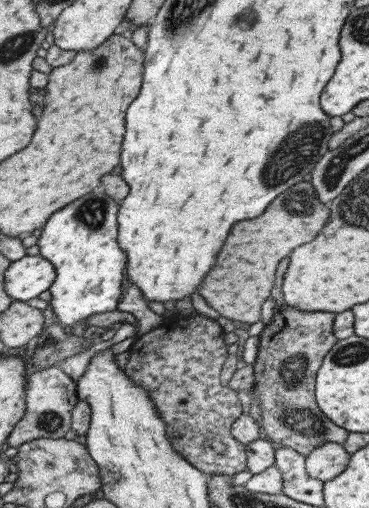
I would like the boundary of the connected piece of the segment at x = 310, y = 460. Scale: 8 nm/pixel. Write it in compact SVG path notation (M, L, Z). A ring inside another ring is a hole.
M324 443L306 455L307 473L322 482L335 479L341 471L345 471L350 460L348 451L339 443Z

